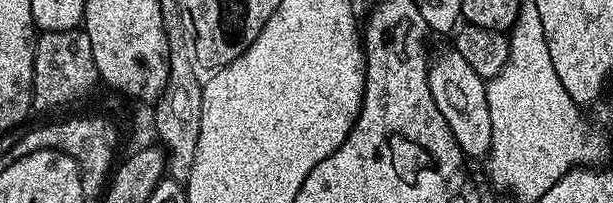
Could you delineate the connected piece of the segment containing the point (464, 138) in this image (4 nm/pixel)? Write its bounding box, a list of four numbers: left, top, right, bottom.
[427,47,492,158]

